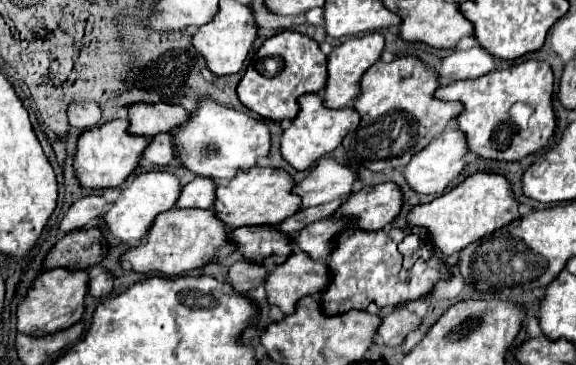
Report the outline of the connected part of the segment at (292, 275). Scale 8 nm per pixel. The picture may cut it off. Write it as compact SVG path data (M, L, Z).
M294 249L294 255L286 263L274 267L264 281L266 299L270 305L280 307L284 315L290 315L296 301L304 295L318 297L330 281L330 273L324 261L312 261L304 251Z

